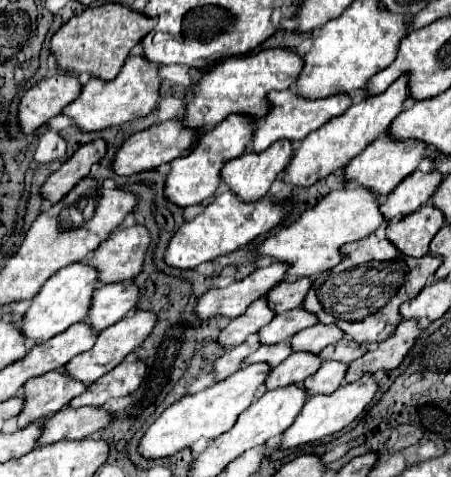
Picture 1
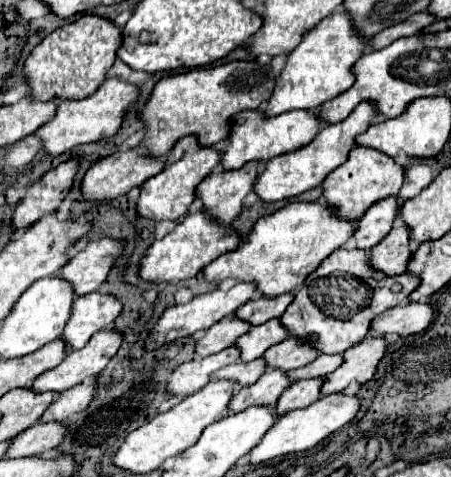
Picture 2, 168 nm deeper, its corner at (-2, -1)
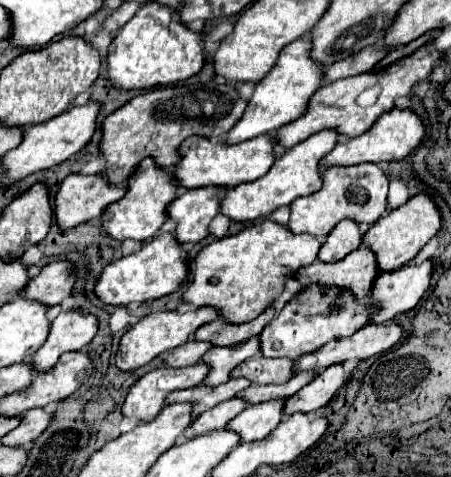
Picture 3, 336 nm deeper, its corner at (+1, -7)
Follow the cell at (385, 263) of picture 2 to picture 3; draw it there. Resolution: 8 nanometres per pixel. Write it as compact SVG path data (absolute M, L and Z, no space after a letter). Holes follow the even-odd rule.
M361 246L335 264L315 262L299 272L297 278L303 282L323 280L325 284L343 284L345 288L351 288L355 296L369 296L379 274L377 256L369 246Z

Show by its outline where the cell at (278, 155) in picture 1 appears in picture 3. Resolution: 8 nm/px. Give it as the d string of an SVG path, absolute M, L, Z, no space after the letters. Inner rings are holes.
M191 188L177 196L167 208L169 218L177 220L179 242L199 242L209 236L211 220L221 212L221 200L227 188Z

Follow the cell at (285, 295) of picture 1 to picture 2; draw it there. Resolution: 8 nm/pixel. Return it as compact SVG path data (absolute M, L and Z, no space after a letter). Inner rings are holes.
M284 294L284 296L276 296L276 298L258 298L258 300L250 300L244 306L240 306L234 316L242 318L244 322L250 322L252 326L264 324L272 318L278 318L284 314L286 306L292 302L294 294Z

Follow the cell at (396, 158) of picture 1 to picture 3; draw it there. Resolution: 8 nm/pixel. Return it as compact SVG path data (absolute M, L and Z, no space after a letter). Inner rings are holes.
M371 162L359 166L331 166L323 174L323 186L319 192L303 196L291 204L291 218L287 226L295 234L307 232L323 240L343 218L357 220L359 224L377 222L387 210L387 184L389 178L385 172Z

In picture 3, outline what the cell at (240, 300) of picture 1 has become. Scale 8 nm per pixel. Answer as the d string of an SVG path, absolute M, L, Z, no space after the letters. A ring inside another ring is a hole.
M201 306L197 310L187 310L187 312L177 312L177 310L165 310L165 312L153 312L145 318L141 318L137 324L133 324L127 334L121 338L119 352L115 356L115 362L121 370L137 370L145 364L149 364L155 356L163 354L165 350L177 348L185 344L199 326L217 320L221 314L213 306Z

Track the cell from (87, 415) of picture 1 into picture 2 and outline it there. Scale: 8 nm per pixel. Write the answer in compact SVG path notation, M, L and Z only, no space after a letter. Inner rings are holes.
M60 422L34 424L10 440L4 458L26 458L46 454L48 450L54 450L54 446L58 446L64 436L66 426L62 426Z

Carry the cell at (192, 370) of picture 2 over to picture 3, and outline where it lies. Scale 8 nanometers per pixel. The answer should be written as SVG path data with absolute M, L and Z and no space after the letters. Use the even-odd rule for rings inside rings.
M203 362L187 368L157 368L131 386L123 414L149 422L165 408L165 400L171 392L201 384L209 372L211 366Z

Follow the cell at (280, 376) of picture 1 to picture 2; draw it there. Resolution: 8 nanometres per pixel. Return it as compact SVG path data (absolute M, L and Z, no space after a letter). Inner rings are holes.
M266 370L254 384L240 388L234 394L234 402L230 402L228 414L238 414L250 406L274 406L278 396L290 386L292 382L280 370Z

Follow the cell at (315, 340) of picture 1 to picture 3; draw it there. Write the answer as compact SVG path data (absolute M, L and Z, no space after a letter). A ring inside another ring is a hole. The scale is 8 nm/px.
M259 354L239 364L239 368L235 368L233 378L243 376L253 384L283 384L293 376L293 368L295 368L293 360L265 358Z

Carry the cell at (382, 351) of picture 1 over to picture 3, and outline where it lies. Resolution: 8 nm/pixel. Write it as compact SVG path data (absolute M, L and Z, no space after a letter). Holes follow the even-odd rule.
M331 364L329 368L321 370L319 376L293 394L285 404L285 414L293 412L315 412L329 404L329 400L353 378L353 370L347 370L341 364Z

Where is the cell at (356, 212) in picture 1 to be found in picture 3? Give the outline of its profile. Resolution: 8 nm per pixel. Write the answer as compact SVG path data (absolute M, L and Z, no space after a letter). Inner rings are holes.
M263 220L259 224L253 224L245 230L241 230L239 234L233 234L223 240L215 240L211 244L207 244L193 260L193 282L183 292L183 300L187 304L195 304L195 306L215 306L215 308L219 308L221 316L227 318L229 322L235 322L235 324L249 322L249 320L257 318L265 308L269 308L283 294L285 284L289 280L293 280L295 274L303 266L309 266L317 260L319 248L321 248L321 242L315 236L295 234L291 230L287 232L287 226L271 222L271 220ZM211 278L217 278L217 282L211 284Z

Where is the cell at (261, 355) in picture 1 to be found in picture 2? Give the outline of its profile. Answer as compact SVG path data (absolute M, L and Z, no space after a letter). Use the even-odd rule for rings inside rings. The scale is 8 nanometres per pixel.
M258 358L258 360L252 360L248 364L244 364L244 362L230 364L218 372L214 372L212 380L234 380L238 386L244 388L244 386L256 382L262 376L262 372L266 372L266 366L264 366L262 358Z

